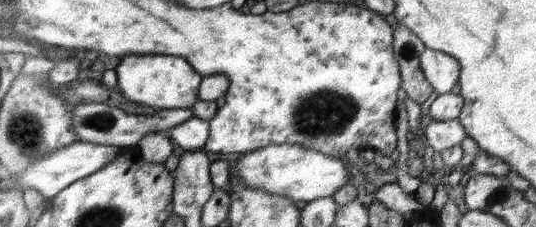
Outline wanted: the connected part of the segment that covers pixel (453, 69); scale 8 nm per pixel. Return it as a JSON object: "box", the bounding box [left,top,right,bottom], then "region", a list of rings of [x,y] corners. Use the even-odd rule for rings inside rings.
{"box":[420,47,460,94],"region":[[[426,47],[420,53],[420,66],[426,80],[440,94],[450,92],[460,78],[459,62],[444,51]]]}

